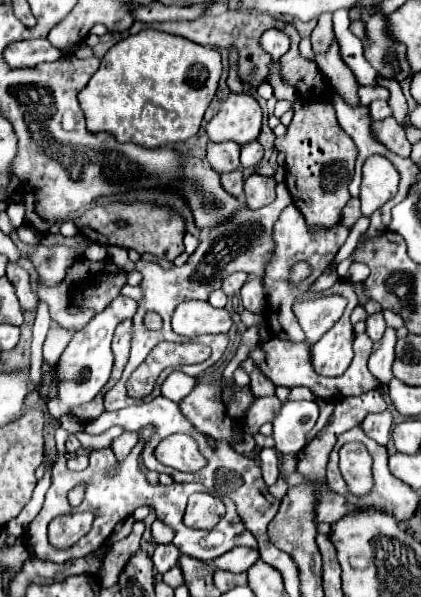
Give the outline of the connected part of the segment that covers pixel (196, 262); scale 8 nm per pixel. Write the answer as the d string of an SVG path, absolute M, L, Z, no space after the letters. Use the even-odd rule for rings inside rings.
M278 183L276 185L276 201L262 207L262 209L242 209L238 215L234 215L228 223L224 223L222 227L214 227L214 229L208 229L208 231L202 231L200 235L200 245L198 249L192 253L192 257L188 257L188 261L182 265L182 267L172 267L172 269L162 269L160 265L156 263L148 263L148 261L138 261L136 263L136 271L142 275L142 283L140 283L140 289L144 291L144 297L138 301L138 309L136 309L136 315L134 315L134 339L132 339L132 349L130 349L130 359L128 359L128 365L124 369L124 375L122 379L104 395L104 407L106 411L116 411L116 409L122 409L126 405L134 405L138 403L134 397L128 395L126 391L126 381L130 379L130 375L138 369L138 365L146 359L146 355L162 341L198 341L198 343L208 343L212 345L212 355L202 361L200 365L186 365L182 367L182 373L190 375L190 377L198 377L204 369L208 369L210 365L214 365L222 353L226 351L226 345L228 345L227 334L207 334L200 335L200 337L194 337L194 339L184 339L180 335L176 335L172 329L170 329L170 315L174 311L174 305L178 305L180 301L188 301L188 299L196 299L198 295L210 295L214 289L220 289L220 283L222 283L222 277L234 273L234 271L244 271L244 273L254 273L254 275L262 275L264 273L264 265L266 265L266 259L270 257L270 247L272 247L272 241L270 241L270 233L272 233L272 225L274 221L278 219L280 211L284 207L288 207L292 203L292 197L286 189L284 183ZM148 311L156 311L160 317L162 317L162 329L158 331L148 331L144 325L142 325L142 319Z

